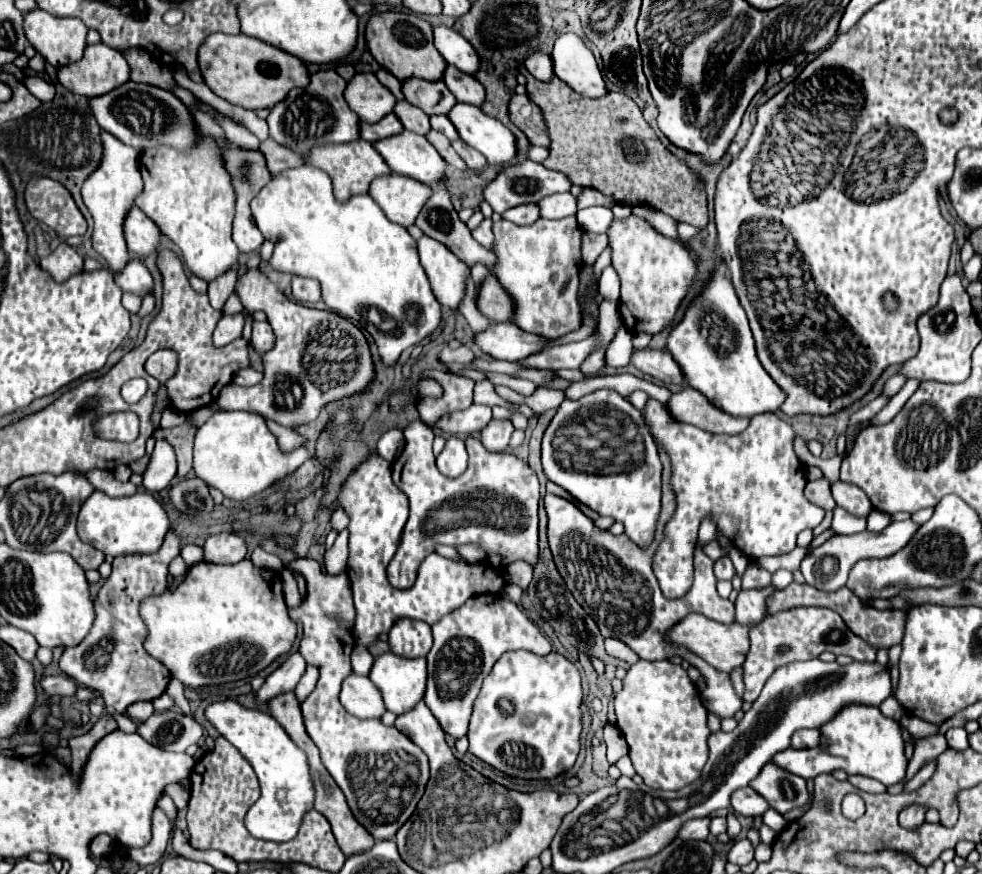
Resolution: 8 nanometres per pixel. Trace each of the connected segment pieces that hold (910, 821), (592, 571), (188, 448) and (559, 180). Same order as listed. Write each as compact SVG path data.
M912 805L912 807L908 807L908 809L904 809L900 813L900 825L904 829L908 829L908 831L914 831L914 829L918 829L924 823L924 813L926 813L924 807Z
M546 495L544 507L548 513L548 543L554 555L554 563L564 577L568 589L576 597L576 601L584 607L584 611L594 617L604 637L614 637L624 641L632 651L638 653L642 659L666 659L672 655L682 655L690 665L698 667L700 673L706 677L707 689L702 691L704 707L718 715L720 719L734 717L742 709L742 701L736 697L730 677L722 671L716 671L706 661L694 657L686 649L678 649L664 641L664 631L676 625L688 613L702 613L708 619L720 623L734 623L734 603L730 599L722 599L716 591L716 575L712 571L714 561L702 553L698 547L694 559L694 585L686 593L686 597L678 601L668 601L662 597L658 579L652 571L652 553L657 549L664 536L664 527L670 513L674 513L674 501L670 495L662 497L662 509L658 515L658 523L654 533L654 541L648 549L638 547L630 541L628 535L612 535L594 525L590 517L586 517L574 503L568 499Z
M188 413L188 419L172 429L158 429L154 433L156 439L166 439L172 443L176 457L178 457L178 477L186 477L192 471L192 447L194 447L194 435L196 425L190 421L194 413Z
M524 161L524 163L520 163L520 165L506 167L506 169L484 189L484 197L486 197L486 201L492 205L492 209L502 215L506 209L512 209L512 207L516 207L516 205L536 203L536 201L544 199L546 195L568 193L570 189L572 189L572 181L570 181L564 173L546 169L544 165L534 163L534 161Z

